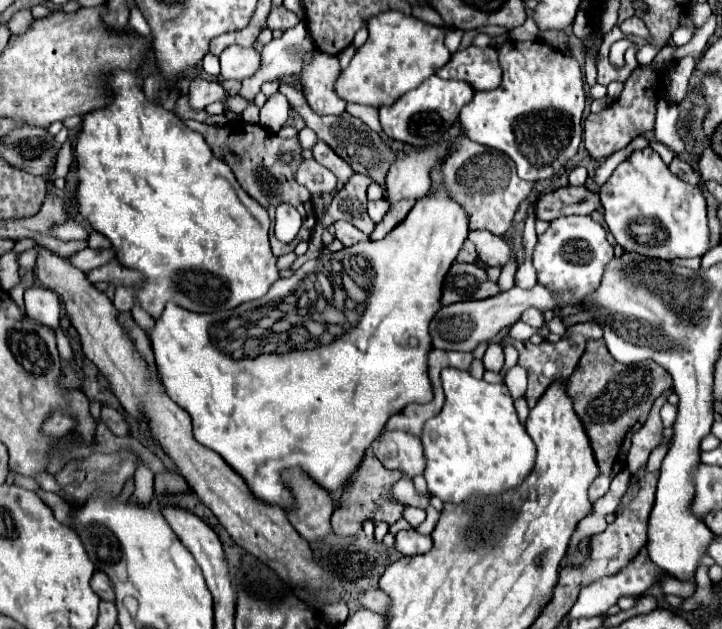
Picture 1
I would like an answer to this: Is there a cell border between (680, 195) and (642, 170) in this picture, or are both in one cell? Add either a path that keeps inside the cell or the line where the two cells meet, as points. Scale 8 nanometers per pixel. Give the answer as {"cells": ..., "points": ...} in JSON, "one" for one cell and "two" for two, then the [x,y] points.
{"cells":"one","points":[[675,188]]}

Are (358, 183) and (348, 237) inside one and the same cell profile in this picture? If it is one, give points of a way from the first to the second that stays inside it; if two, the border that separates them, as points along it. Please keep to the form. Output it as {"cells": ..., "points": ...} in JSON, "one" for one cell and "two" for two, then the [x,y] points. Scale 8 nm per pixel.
{"cells":"two","points":[[334,225],[340,220],[345,220],[359,228],[364,234],[369,235]]}

